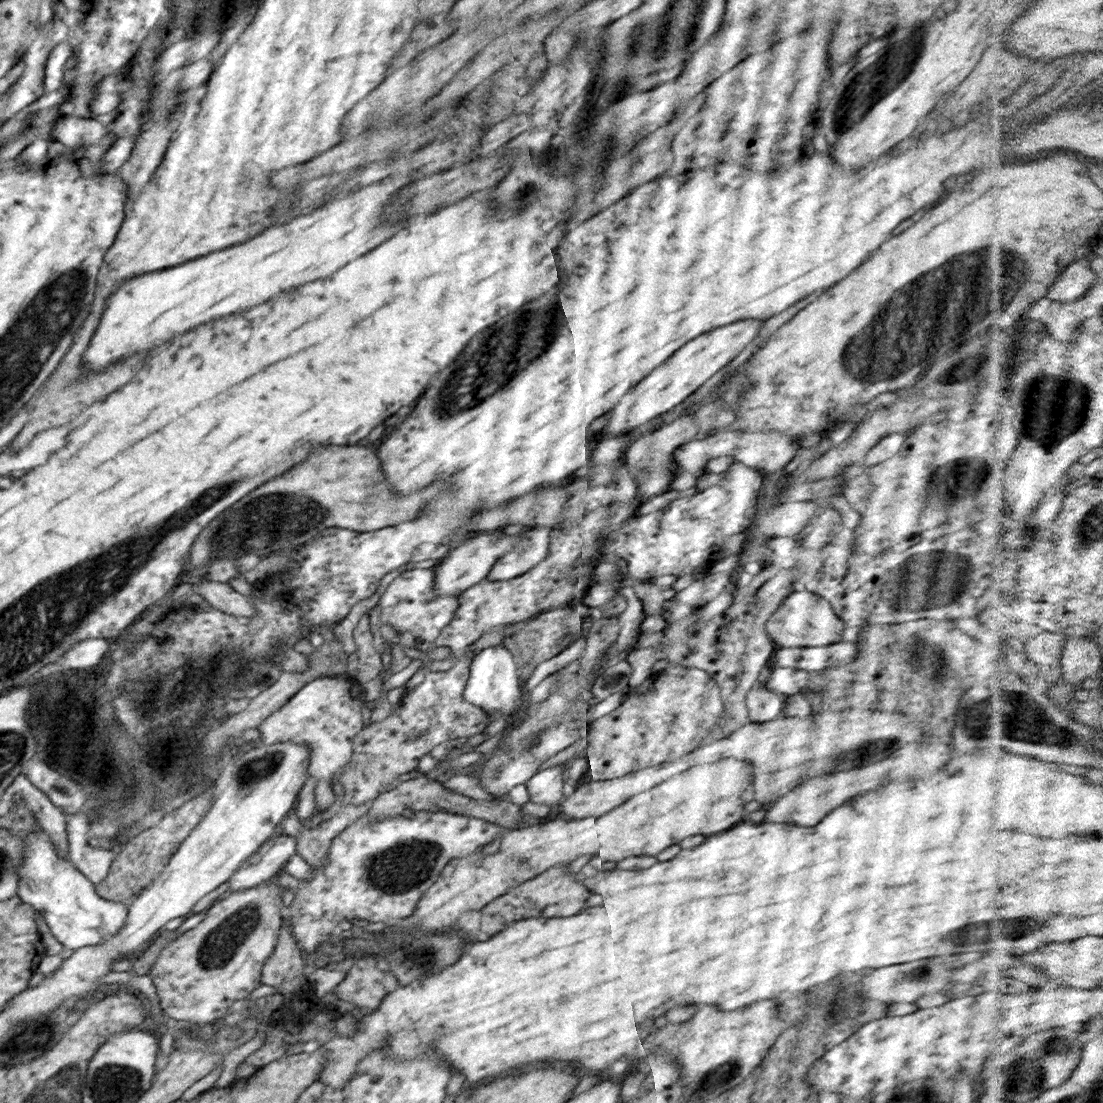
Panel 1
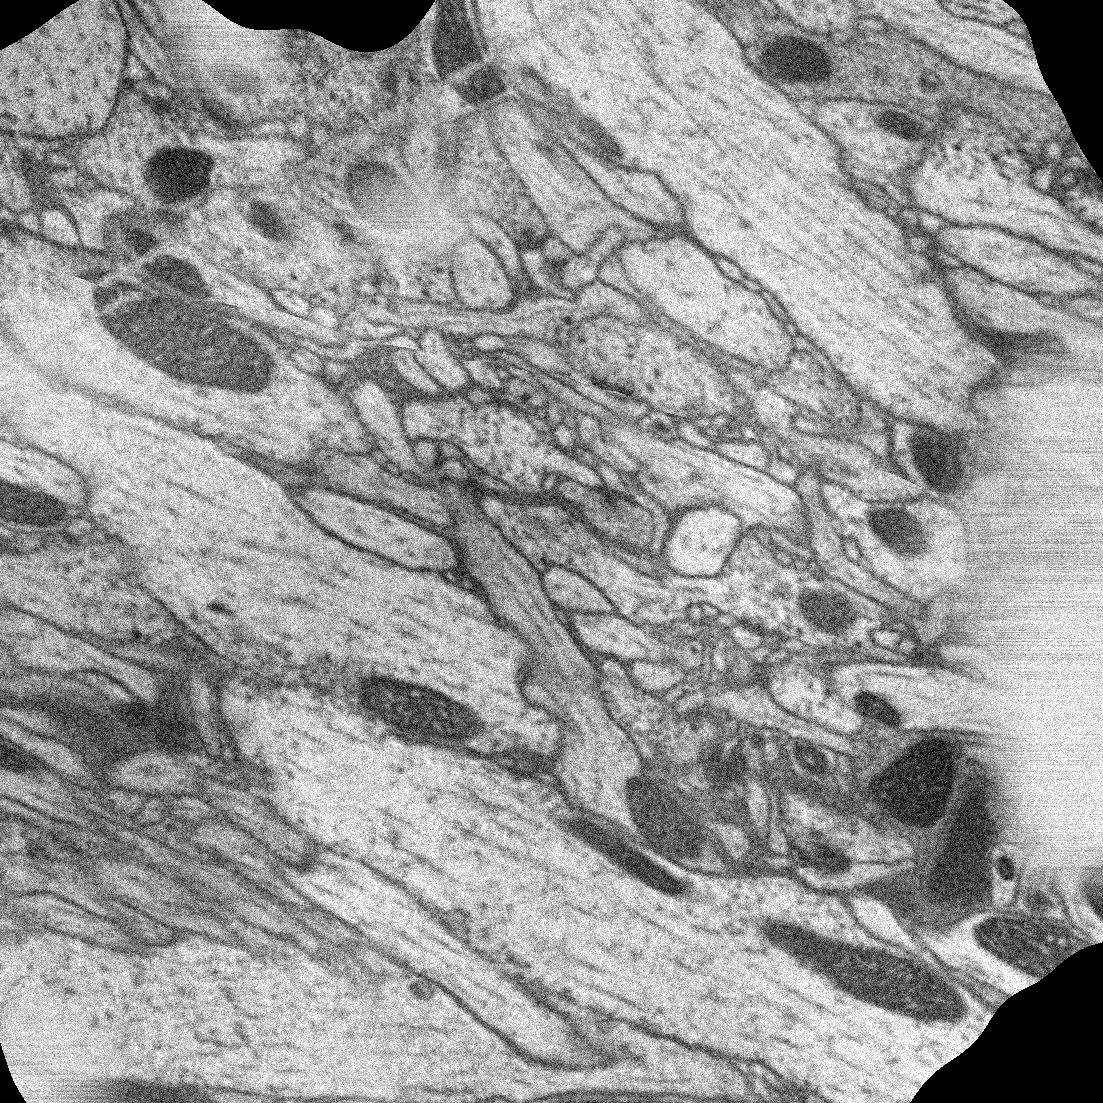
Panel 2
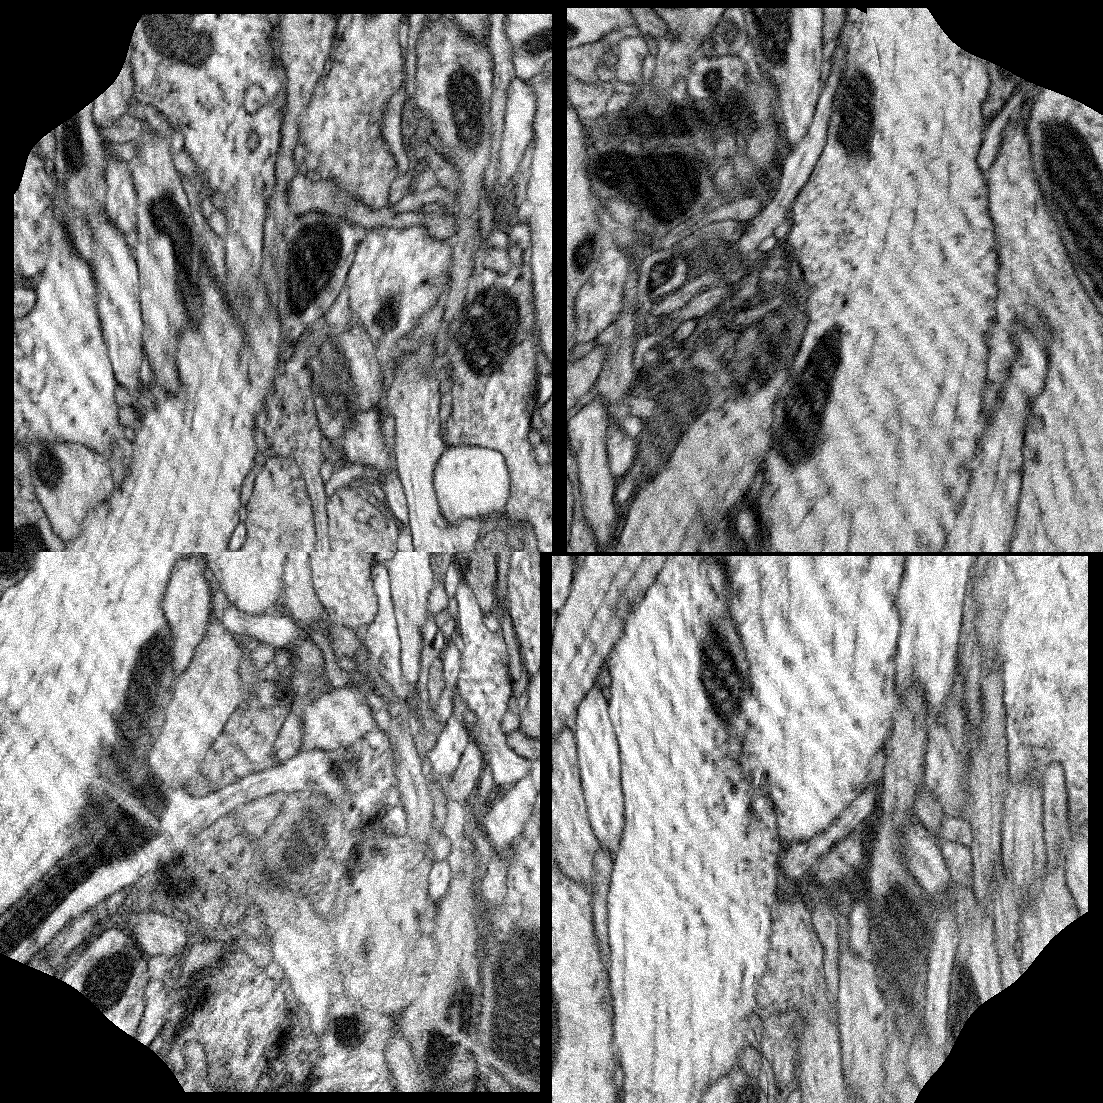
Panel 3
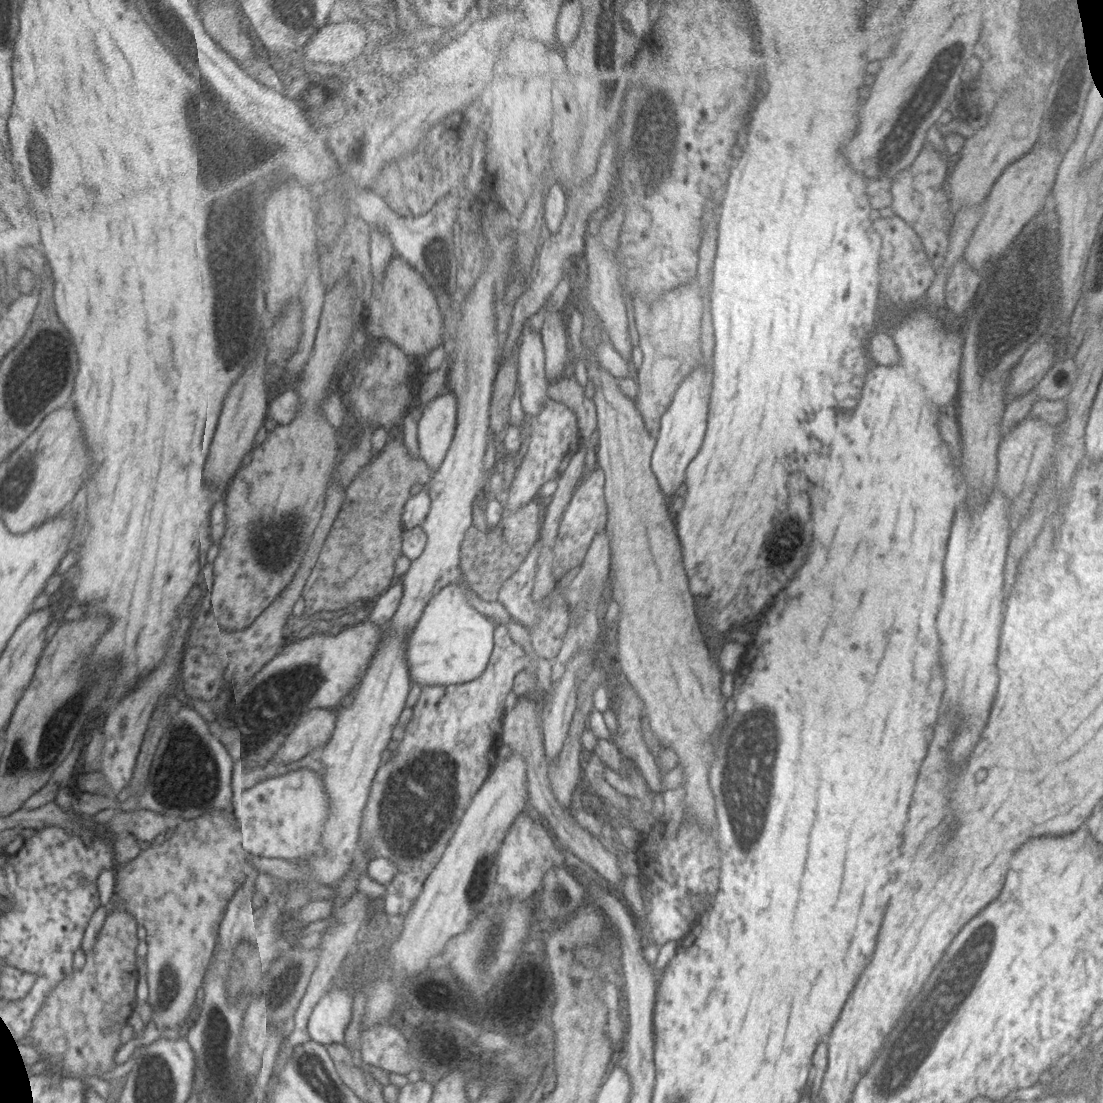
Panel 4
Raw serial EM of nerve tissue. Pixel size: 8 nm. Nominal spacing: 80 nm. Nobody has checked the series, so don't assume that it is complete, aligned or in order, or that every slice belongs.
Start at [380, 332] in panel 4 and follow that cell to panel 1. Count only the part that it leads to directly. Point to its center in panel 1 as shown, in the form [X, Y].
[803, 620]

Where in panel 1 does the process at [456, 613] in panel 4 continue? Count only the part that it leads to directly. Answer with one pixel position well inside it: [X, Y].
[493, 684]

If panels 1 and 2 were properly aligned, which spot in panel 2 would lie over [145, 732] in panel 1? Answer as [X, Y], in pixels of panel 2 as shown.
[915, 826]

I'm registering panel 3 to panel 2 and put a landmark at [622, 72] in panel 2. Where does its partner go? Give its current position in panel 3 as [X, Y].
[76, 668]

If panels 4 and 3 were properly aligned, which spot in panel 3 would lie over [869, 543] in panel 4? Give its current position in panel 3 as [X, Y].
[808, 665]

